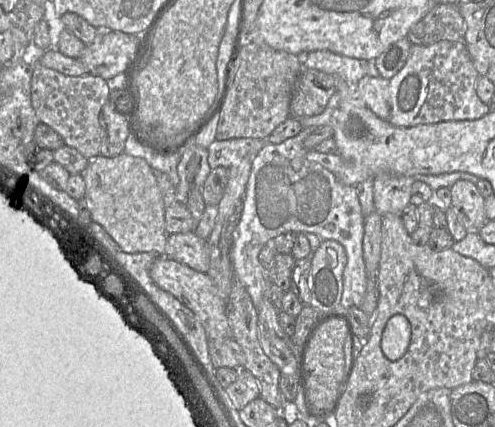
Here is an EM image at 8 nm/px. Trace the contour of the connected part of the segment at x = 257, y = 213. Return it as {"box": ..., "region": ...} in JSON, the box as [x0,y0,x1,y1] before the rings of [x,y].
{"box":[229,127,367,310],"region":[[[317,127],[303,128],[296,136],[280,144],[267,143],[253,158],[250,176],[242,201],[242,214],[234,230],[234,238],[229,253],[236,278],[244,285],[253,305],[257,309],[266,296],[267,274],[259,262],[261,249],[271,244],[277,236],[286,232],[314,233],[322,241],[335,240],[345,249],[347,262],[343,270],[343,293],[340,308],[347,310],[352,306],[360,307],[363,303],[367,288],[367,276],[363,258],[363,235],[365,219],[355,186],[341,183],[336,175],[322,165],[307,159],[308,150],[304,141]]]}

